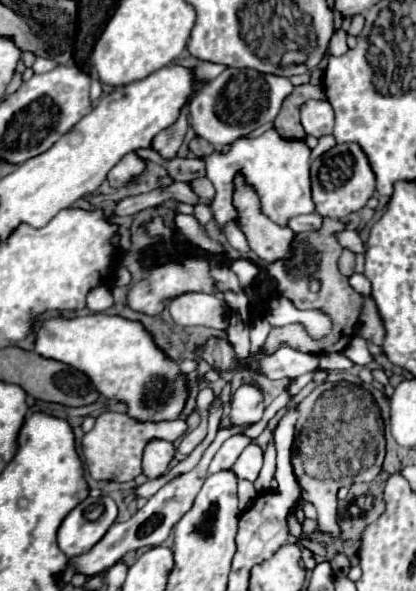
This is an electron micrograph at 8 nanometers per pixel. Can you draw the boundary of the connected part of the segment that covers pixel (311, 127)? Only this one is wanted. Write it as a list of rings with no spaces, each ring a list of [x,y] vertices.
[[[310,99],[300,107],[302,113],[302,127],[312,137],[324,137],[332,133],[334,125],[334,111],[328,101]]]

